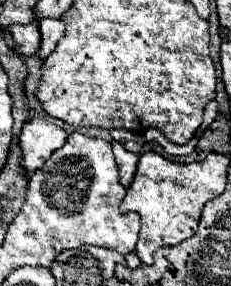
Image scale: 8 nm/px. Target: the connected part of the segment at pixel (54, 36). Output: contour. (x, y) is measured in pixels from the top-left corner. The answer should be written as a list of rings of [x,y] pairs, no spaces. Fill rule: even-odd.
[[[42,18],[40,20],[40,34],[42,34],[42,46],[40,46],[38,54],[42,58],[48,58],[64,34],[64,22],[60,18],[54,18],[54,20]]]

